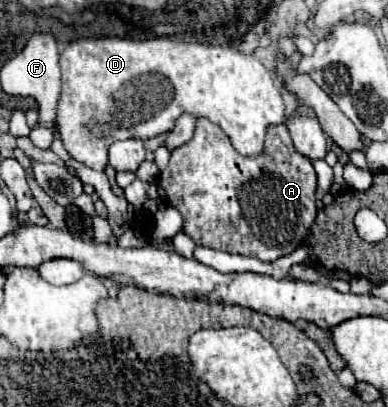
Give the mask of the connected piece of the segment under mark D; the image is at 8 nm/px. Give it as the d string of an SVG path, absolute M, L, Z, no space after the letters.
M80 38L74 40L66 46L66 50L60 54L60 68L62 68L62 94L58 100L58 132L60 138L64 142L66 152L76 160L82 162L84 166L102 172L108 164L108 148L112 142L118 140L128 140L128 138L138 138L138 140L148 140L160 134L166 134L172 130L172 126L176 124L176 120L182 114L192 114L194 118L208 118L210 122L218 124L226 136L232 140L234 148L244 154L244 156L256 156L260 154L262 146L264 146L264 138L268 128L272 126L280 126L286 122L284 118L284 102L282 102L282 94L280 88L274 84L272 74L266 70L264 64L260 64L254 56L244 56L240 52L234 52L232 48L226 46L210 46L210 44L192 44L192 42L180 42L180 40L170 40L170 38L152 38L152 40L128 40L128 38Z

